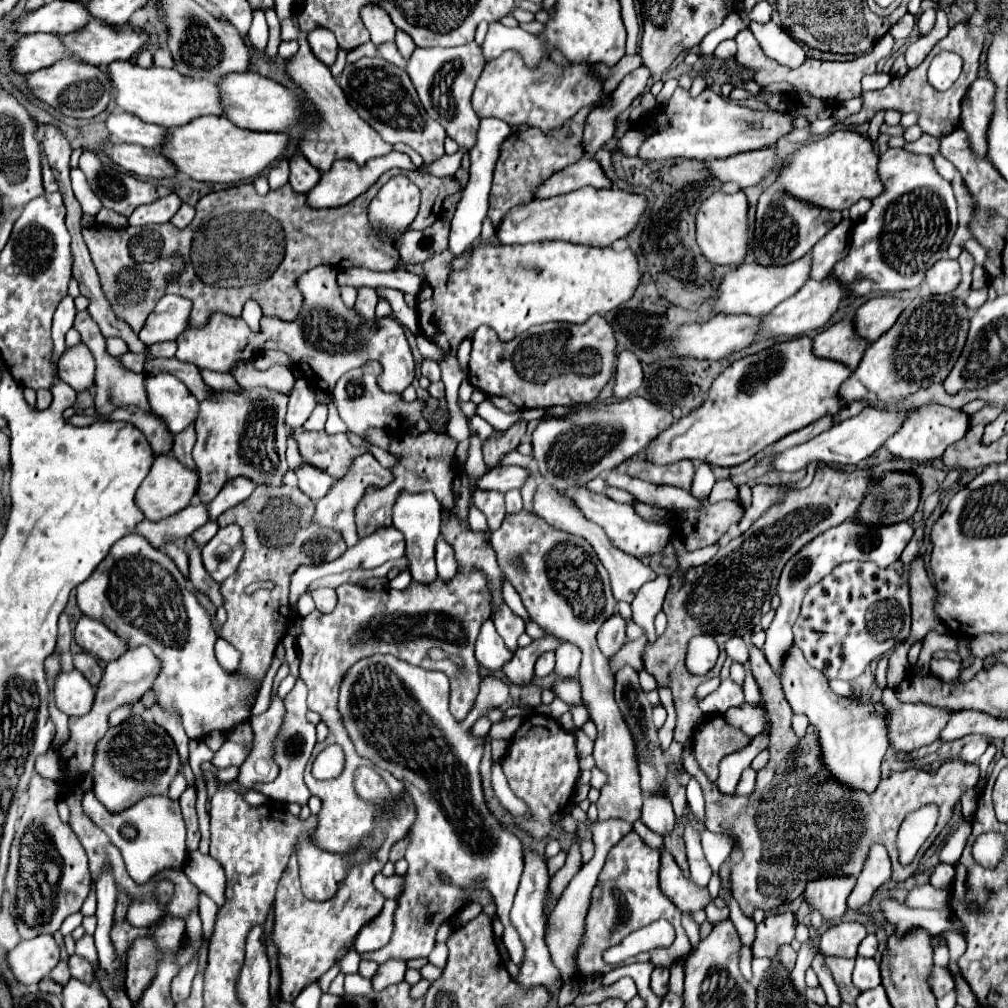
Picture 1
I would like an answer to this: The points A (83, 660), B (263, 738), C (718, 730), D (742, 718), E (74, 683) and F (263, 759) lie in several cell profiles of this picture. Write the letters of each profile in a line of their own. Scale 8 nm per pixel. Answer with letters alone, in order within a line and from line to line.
A
B F
C
D
E

